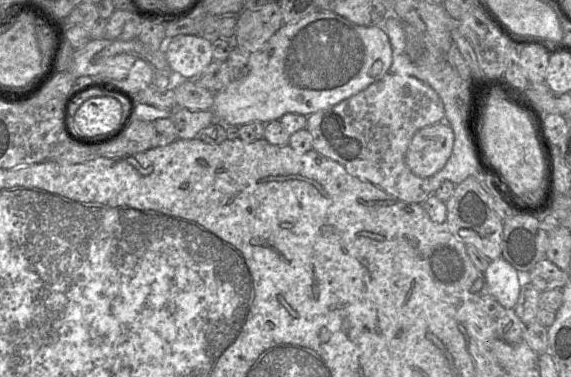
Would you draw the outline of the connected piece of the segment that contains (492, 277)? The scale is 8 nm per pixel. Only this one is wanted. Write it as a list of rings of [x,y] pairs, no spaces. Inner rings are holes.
[[[502,257],[491,261],[484,272],[489,292],[507,309],[514,309],[517,304],[523,275]]]

